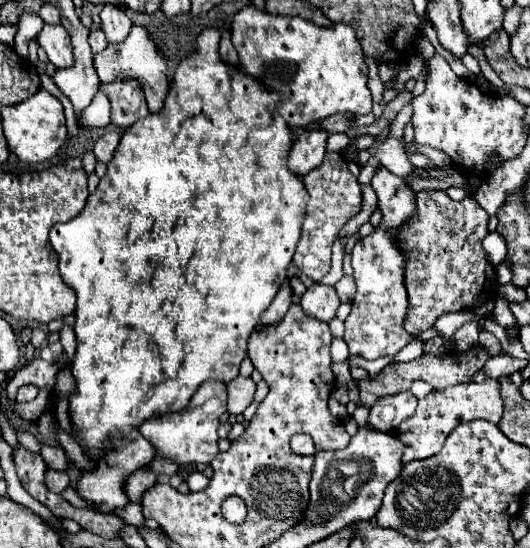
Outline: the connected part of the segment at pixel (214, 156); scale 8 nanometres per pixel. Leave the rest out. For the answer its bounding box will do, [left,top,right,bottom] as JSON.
[49,28,309,514]

